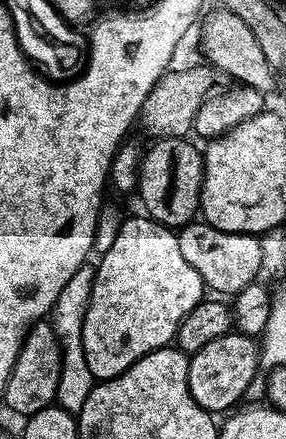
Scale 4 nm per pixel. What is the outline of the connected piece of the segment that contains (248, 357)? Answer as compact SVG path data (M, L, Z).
M232 330L227 335L209 342L190 357L187 379L189 390L206 412L226 413L242 401L246 386L253 381L255 373L260 371L260 368L260 345L252 337Z

